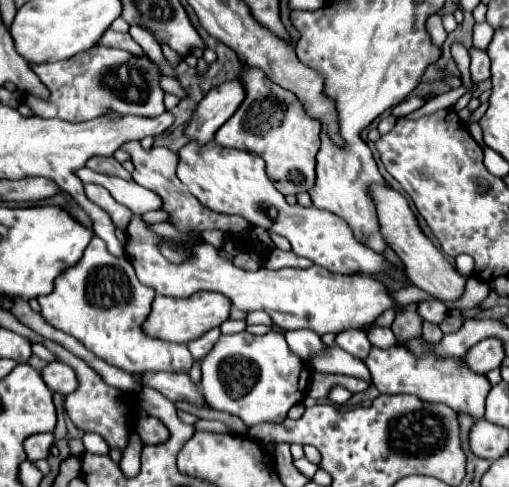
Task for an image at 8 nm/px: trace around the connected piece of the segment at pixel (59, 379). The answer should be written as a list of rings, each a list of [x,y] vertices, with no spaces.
[[[50,362],[44,370],[42,370],[42,378],[46,382],[46,386],[52,392],[60,392],[64,396],[68,396],[70,392],[74,392],[78,388],[78,378],[76,372],[62,362]]]

